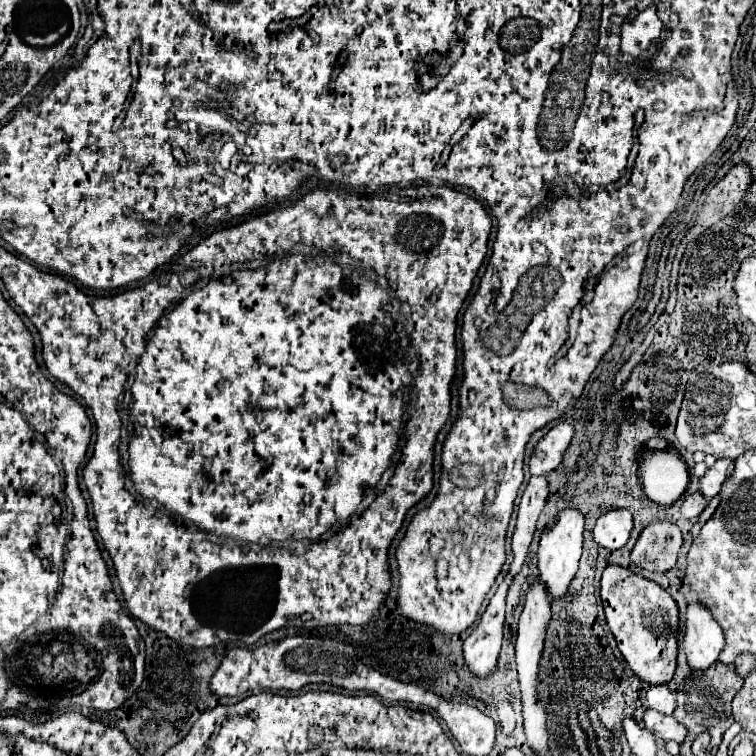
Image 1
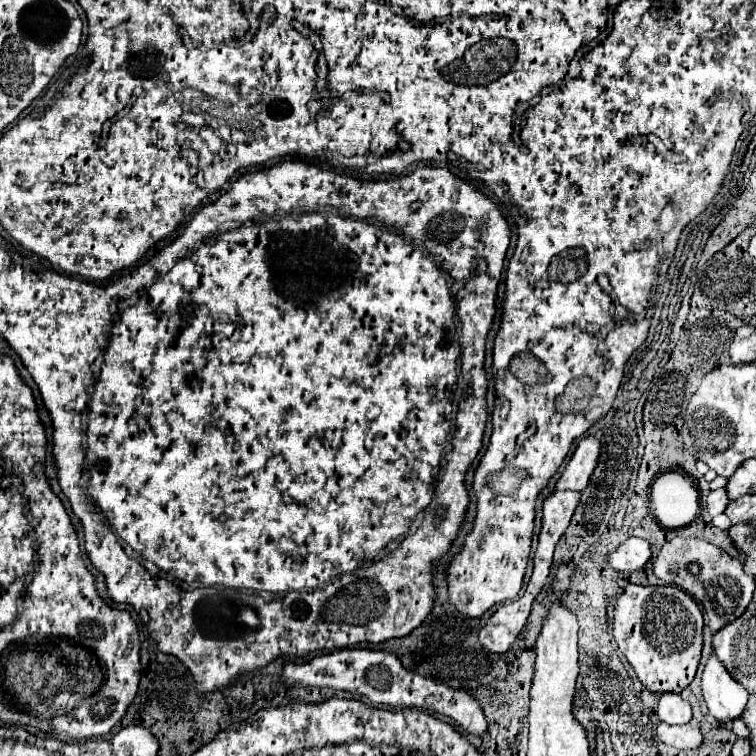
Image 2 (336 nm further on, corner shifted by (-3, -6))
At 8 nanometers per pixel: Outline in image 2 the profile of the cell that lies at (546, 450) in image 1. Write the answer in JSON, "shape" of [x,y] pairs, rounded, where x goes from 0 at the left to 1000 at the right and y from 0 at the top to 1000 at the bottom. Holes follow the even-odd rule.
{"shape":[[[784,577],[771,579],[763,587],[763,593],[761,593],[755,608],[750,611],[745,627],[734,638],[734,646],[737,648],[763,648],[763,651],[769,651],[776,643],[779,630],[782,630],[782,624],[790,614],[792,595],[795,595],[792,582],[787,582]]]}

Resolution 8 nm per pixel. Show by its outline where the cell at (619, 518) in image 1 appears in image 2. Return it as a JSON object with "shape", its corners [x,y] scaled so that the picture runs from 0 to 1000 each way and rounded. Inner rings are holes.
{"shape":[[[829,712],[824,720],[819,720],[806,735],[803,743],[811,754],[845,754],[858,741],[861,725],[858,717],[851,712]]]}

